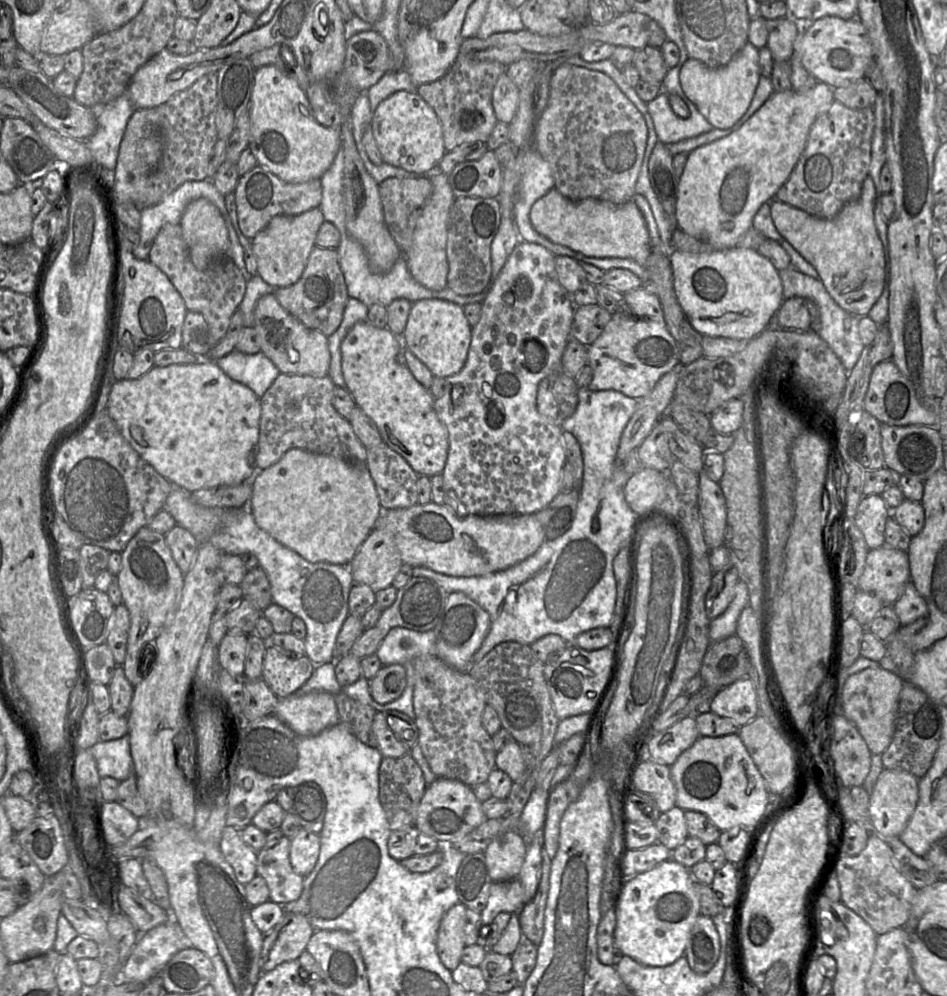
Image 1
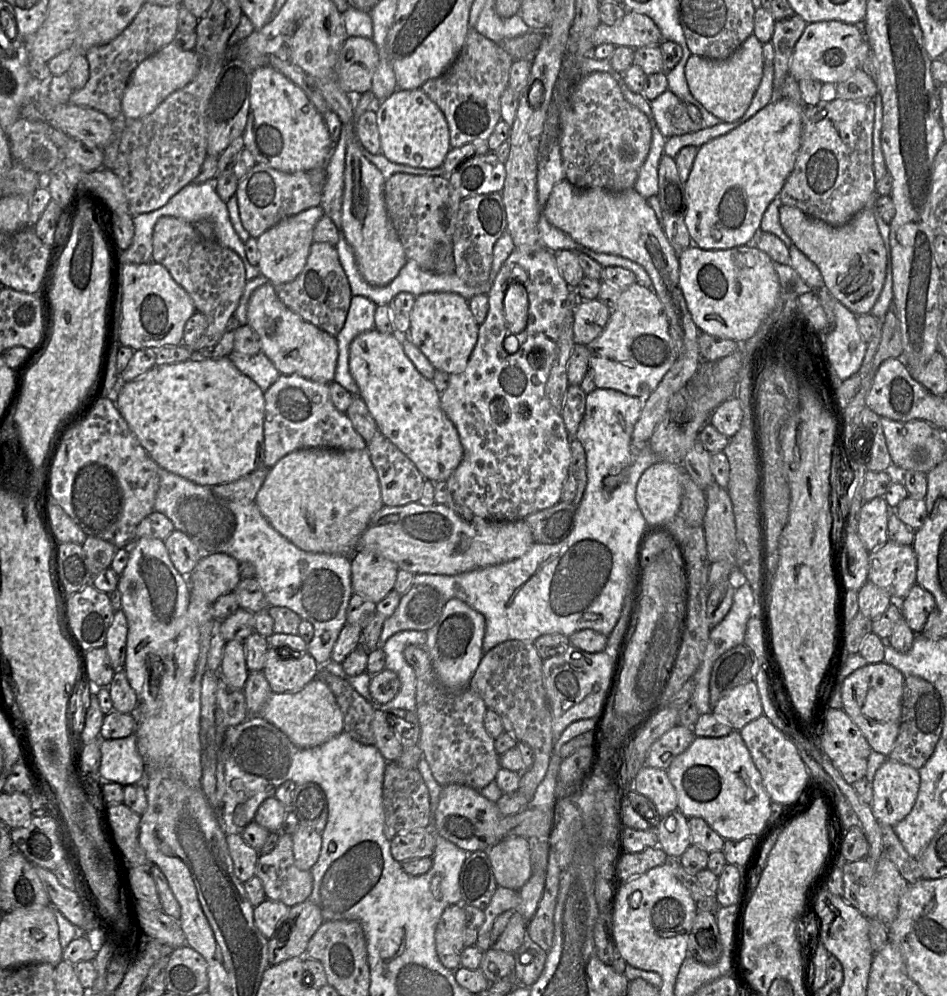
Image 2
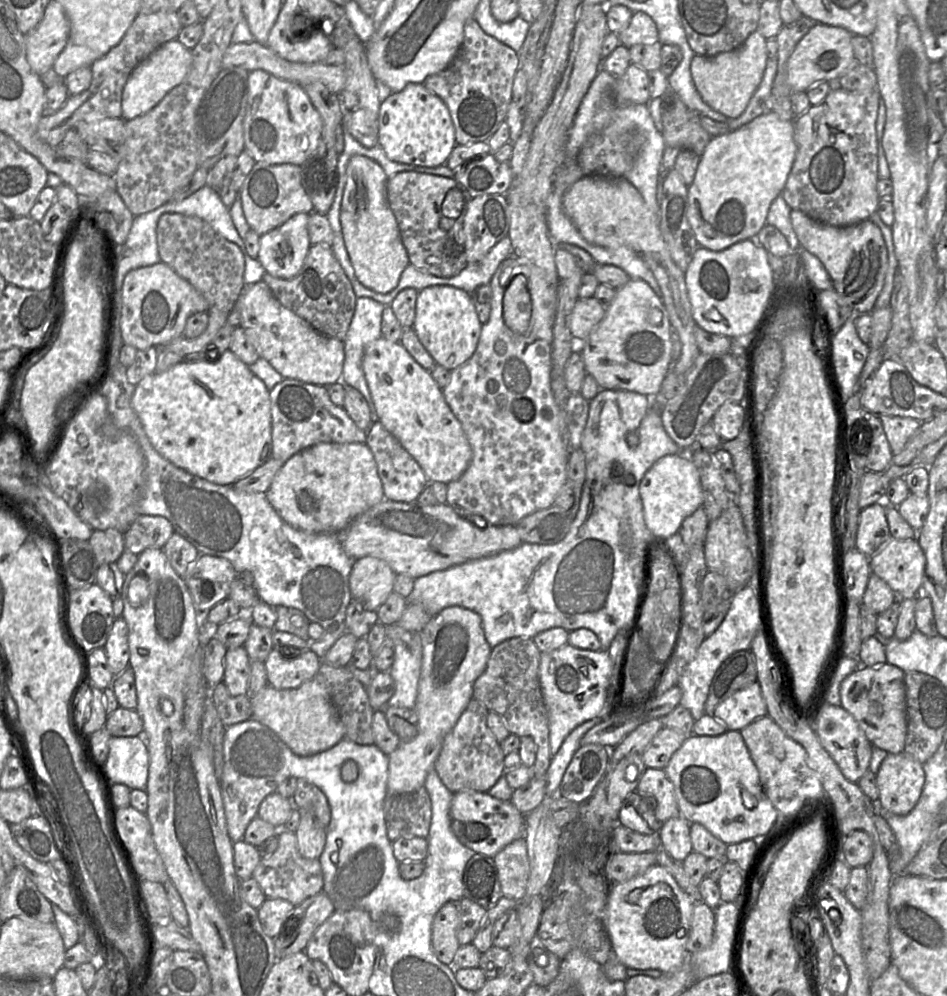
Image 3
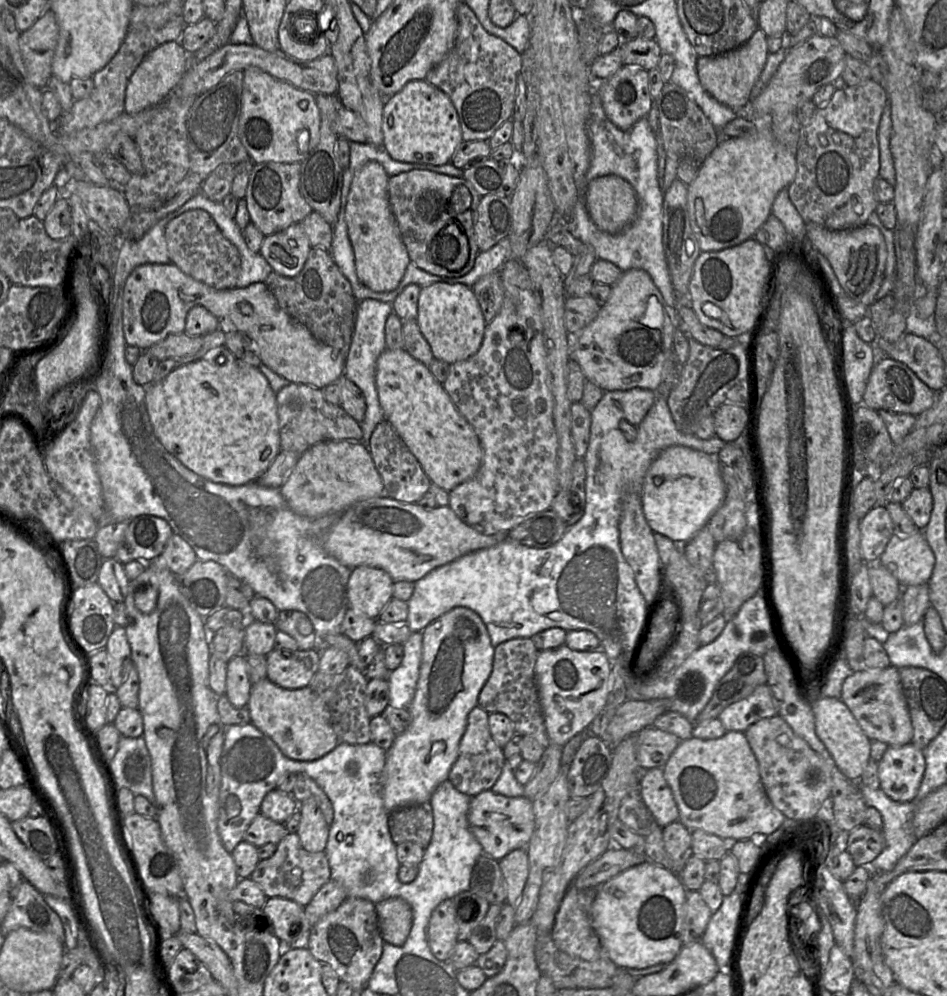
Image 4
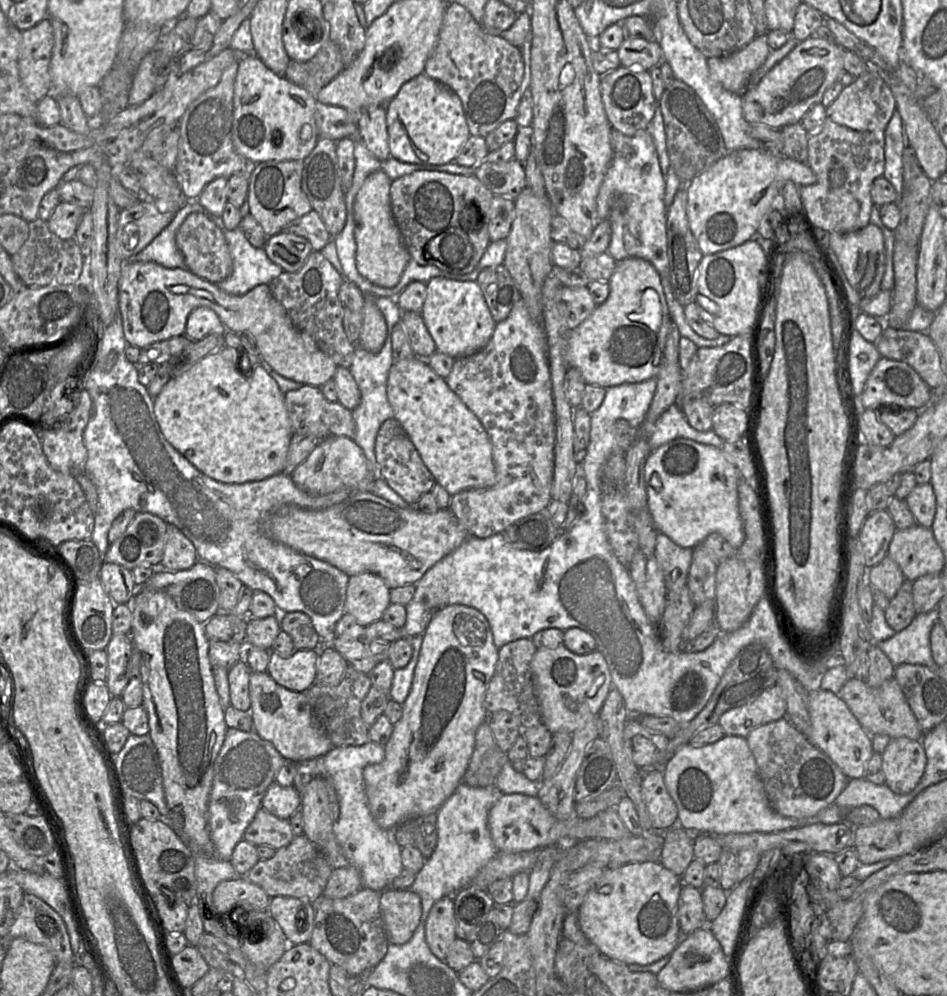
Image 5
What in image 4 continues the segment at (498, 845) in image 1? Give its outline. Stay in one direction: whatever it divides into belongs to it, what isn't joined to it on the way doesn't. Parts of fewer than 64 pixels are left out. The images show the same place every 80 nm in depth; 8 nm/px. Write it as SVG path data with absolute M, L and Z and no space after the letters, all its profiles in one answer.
M526 848L511 851L499 860L499 865L507 888L506 902L515 908L529 875L529 858Z

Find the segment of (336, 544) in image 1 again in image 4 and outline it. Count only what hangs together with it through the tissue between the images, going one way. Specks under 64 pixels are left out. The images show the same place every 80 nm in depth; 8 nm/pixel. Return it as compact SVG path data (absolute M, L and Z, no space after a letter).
M327 440L308 448L279 489L288 506L308 518L341 514L359 501L384 495L384 484L369 448L360 441L349 440Z

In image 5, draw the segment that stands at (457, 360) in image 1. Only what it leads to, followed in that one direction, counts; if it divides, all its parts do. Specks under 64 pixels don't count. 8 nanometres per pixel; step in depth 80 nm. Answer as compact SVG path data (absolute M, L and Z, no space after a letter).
M434 277L426 283L426 299L421 316L432 336L436 351L454 359L470 356L482 350L489 342L496 322L493 320L480 286L476 281L458 281L446 277Z

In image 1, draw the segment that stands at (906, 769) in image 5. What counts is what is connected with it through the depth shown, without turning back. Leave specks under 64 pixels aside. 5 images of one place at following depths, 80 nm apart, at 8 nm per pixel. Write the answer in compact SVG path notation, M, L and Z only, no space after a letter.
M885 768L882 770L870 795L868 807L873 833L883 838L899 837L916 808L918 785L919 779L907 771Z

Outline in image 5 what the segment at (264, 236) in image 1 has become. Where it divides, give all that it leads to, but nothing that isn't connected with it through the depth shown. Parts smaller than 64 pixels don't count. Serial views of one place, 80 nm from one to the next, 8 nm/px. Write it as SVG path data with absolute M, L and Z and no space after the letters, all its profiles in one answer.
M279 232L268 237L263 248L269 259L285 272L300 270L313 251L306 238L289 232Z

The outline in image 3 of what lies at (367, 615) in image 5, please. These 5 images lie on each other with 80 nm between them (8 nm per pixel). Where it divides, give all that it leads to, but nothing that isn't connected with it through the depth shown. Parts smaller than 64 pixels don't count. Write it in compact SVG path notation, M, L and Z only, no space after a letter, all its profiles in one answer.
M366 556L353 561L349 577L352 599L370 611L376 611L394 591L396 573L385 561Z

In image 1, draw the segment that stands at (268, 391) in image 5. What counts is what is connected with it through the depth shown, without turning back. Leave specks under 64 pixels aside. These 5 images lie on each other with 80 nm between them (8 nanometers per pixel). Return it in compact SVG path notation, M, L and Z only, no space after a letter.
M199 359L196 363L154 366L140 378L116 381L106 405L122 436L142 459L174 487L190 493L251 482L258 473L260 398L250 388L227 376L215 361Z

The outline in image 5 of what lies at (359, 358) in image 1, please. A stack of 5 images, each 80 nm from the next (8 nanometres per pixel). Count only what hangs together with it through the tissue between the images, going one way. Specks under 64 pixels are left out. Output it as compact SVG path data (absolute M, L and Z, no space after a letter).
M413 356L393 363L387 379L387 398L393 417L401 423L435 482L450 496L495 483L492 444L485 429L425 359Z

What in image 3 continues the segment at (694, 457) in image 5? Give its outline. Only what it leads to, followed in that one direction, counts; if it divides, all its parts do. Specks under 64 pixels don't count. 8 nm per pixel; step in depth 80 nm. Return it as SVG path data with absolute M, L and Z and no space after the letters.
M690 450L667 455L657 460L643 476L639 493L644 521L649 531L666 540L677 533L686 517L703 504L703 492L697 468L688 456Z

